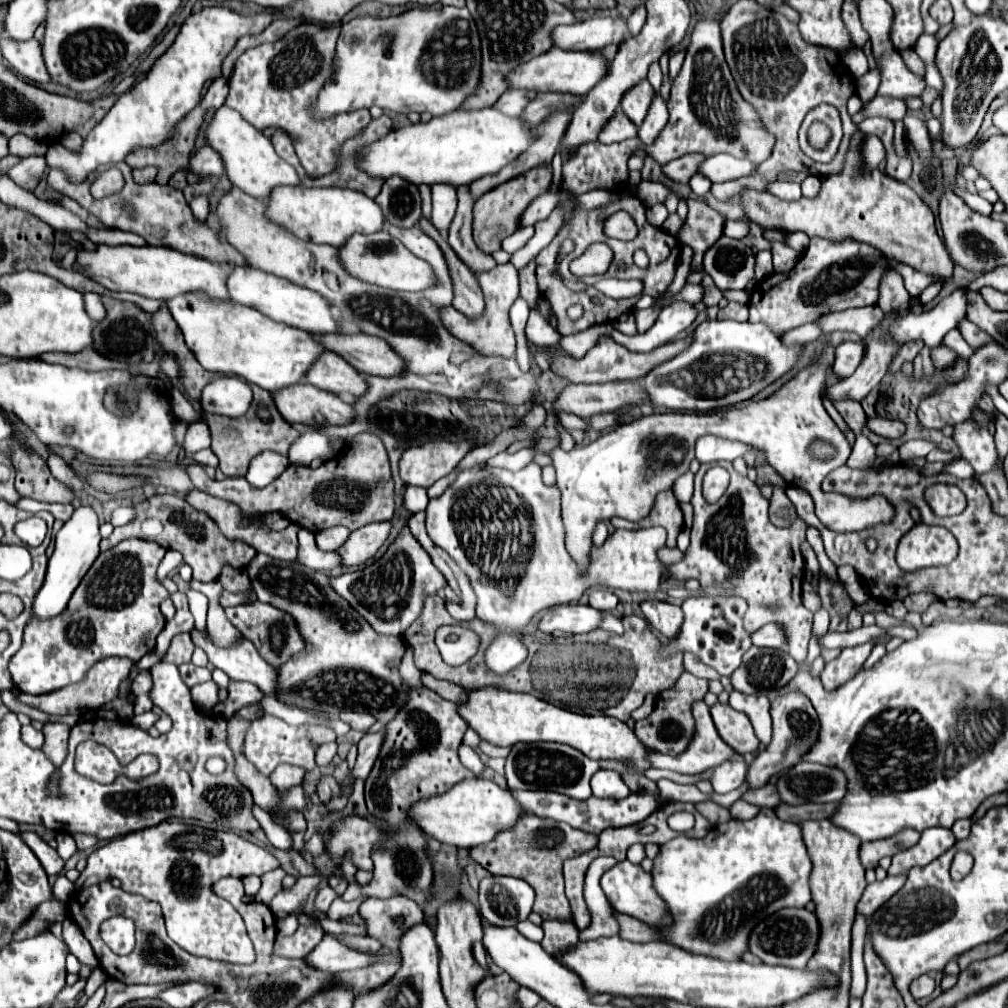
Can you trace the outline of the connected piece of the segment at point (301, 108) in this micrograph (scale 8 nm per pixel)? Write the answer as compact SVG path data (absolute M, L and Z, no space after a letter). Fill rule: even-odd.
M302 23L274 43L244 51L230 75L230 93L226 105L238 111L250 125L264 131L266 127L282 127L296 137L296 155L312 177L322 177L338 169L340 147L344 141L360 135L372 121L368 109L336 115L334 119L314 119L312 107L318 91L334 73L336 41L340 25Z

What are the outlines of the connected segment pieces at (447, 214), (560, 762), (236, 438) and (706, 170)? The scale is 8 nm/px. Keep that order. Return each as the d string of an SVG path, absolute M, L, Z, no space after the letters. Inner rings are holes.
M436 183L430 185L430 189L432 189L432 223L438 231L448 231L448 225L454 219L456 203L458 203L456 187L448 183L446 185Z
M516 743L506 759L506 779L510 789L526 791L558 791L572 799L590 797L590 777L600 769L616 769L618 773L632 771L630 763L594 761L562 743Z
M258 387L258 393L254 393L252 405L246 415L242 415L238 419L230 419L230 417L222 417L222 415L206 415L206 423L212 433L212 451L220 459L220 471L226 477L244 477L246 469L250 465L250 459L254 459L256 455L260 455L264 451L274 451L274 453L286 455L292 441L300 435L288 421L282 419L282 415L278 413L278 409L274 405L272 395L260 387ZM260 401L268 405L268 409L272 413L272 423L262 423L256 417L256 409L258 409Z
M714 155L702 161L702 165L698 167L698 173L708 177L712 183L722 183L722 181L746 177L752 173L754 167L756 167L754 163L734 159L732 155Z

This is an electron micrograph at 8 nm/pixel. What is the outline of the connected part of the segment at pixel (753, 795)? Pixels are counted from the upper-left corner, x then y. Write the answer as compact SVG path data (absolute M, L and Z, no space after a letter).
M766 785L762 789L756 789L756 791L746 791L744 801L748 803L754 803L758 807L778 807L782 803L782 799L778 799L778 789L776 785Z

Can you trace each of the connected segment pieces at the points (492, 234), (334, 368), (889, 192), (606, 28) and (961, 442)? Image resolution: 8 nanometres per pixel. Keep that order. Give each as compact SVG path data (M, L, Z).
M542 165L536 167L520 177L514 177L502 185L498 185L496 189L484 193L478 203L474 203L474 221L472 221L472 231L474 231L474 241L476 245L492 255L494 251L498 251L502 247L502 239L506 239L508 235L516 233L520 229L520 219L522 213L526 211L526 207L542 193L548 193L550 189L550 181L552 181L552 167Z
M324 351L320 355L320 359L308 371L306 381L322 391L350 395L354 399L360 399L368 391L366 377L332 351Z
M860 131L852 135L842 173L822 177L818 197L782 201L770 193L742 191L746 217L766 229L802 231L808 237L822 237L830 241L854 239L870 243L890 259L912 265L922 273L932 273L938 279L952 277L954 263L936 233L932 209L906 183L890 179L880 169L862 171L862 155L858 155L858 145L864 137L866 135Z
M592 17L576 25L562 25L554 29L554 45L570 51L598 51L606 45L620 45L630 39L626 19Z
M968 419L960 425L954 425L954 439L962 451L962 457L974 467L976 475L994 471L998 465L998 451L988 429L976 429L972 419Z

